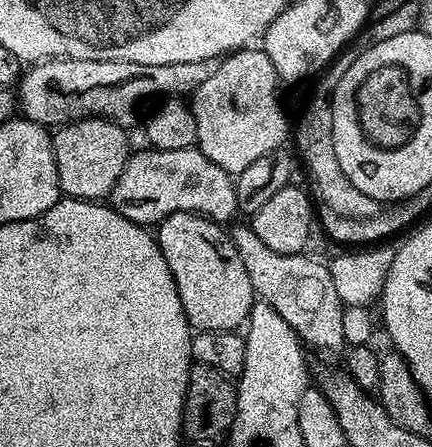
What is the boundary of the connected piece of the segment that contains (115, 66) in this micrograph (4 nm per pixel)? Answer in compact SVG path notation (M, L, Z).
M49 57L47 61L38 61L29 64L27 68L21 72L18 80L18 109L28 120L43 125L45 127L59 127L68 125L72 121L80 121L83 117L104 117L108 121L114 121L118 125L125 127L131 126L131 121L136 117L136 108L139 107L140 101L148 101L151 97L155 99L163 98L167 95L172 99L180 99L185 95L195 93L198 87L202 87L202 83L206 83L206 79L210 79L210 75L214 75L217 62L215 60L203 61L202 59L194 59L194 63L170 63L169 65L147 65L146 63L134 63L133 61L99 61L98 59L74 59L73 57Z

